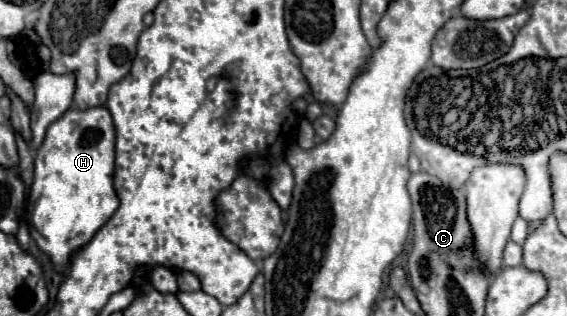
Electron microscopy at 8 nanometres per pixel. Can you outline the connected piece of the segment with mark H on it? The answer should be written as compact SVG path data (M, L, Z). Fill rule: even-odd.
M93 106L87 110L69 108L59 120L55 120L45 134L43 144L35 156L35 176L29 194L27 224L31 238L39 250L51 256L51 262L61 272L69 264L69 254L77 246L85 246L89 238L113 216L117 210L117 194L113 194L113 120L105 106Z

